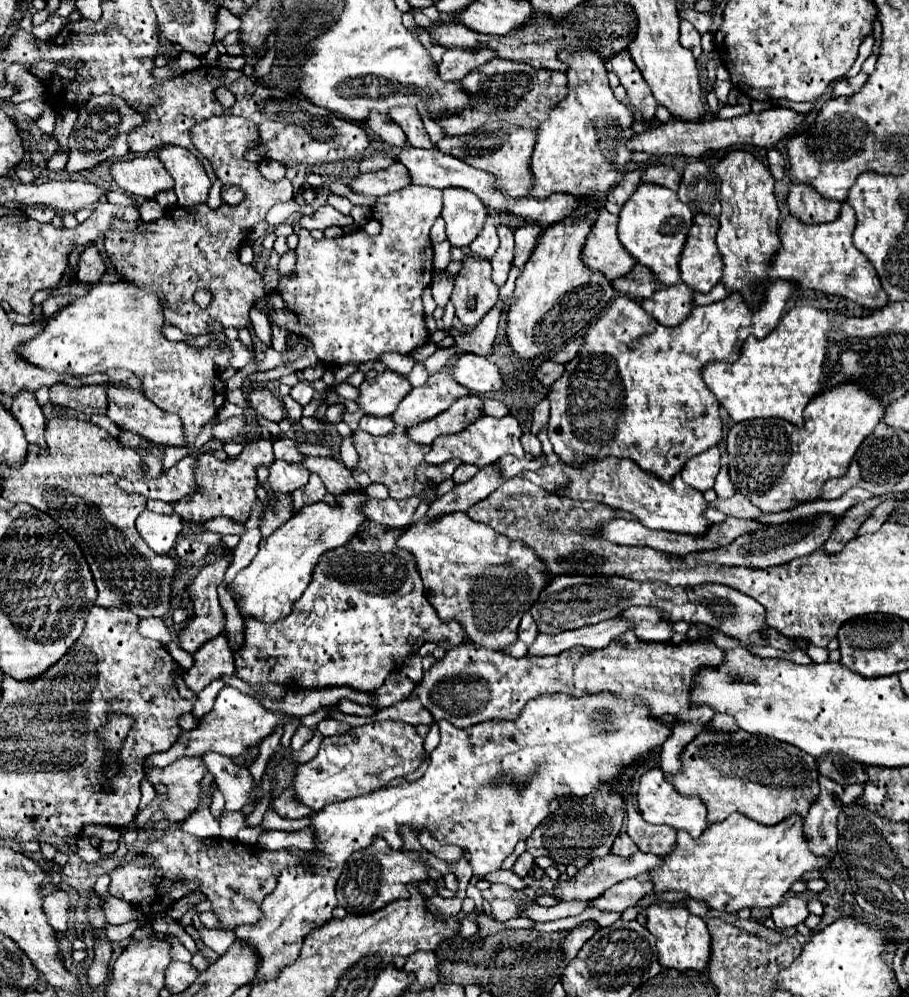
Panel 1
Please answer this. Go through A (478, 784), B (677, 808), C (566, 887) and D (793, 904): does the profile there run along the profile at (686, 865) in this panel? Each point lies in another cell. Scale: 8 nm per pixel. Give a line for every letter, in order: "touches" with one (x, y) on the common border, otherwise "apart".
A: touches (673, 846)
B: touches (691, 835)
C: touches (655, 867)
D: touches (781, 902)

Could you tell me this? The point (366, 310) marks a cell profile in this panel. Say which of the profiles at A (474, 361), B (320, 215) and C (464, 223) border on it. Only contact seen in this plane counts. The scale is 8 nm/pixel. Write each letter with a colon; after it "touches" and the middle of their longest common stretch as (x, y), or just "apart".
A: apart
B: touches (305, 228)
C: touches (442, 203)

